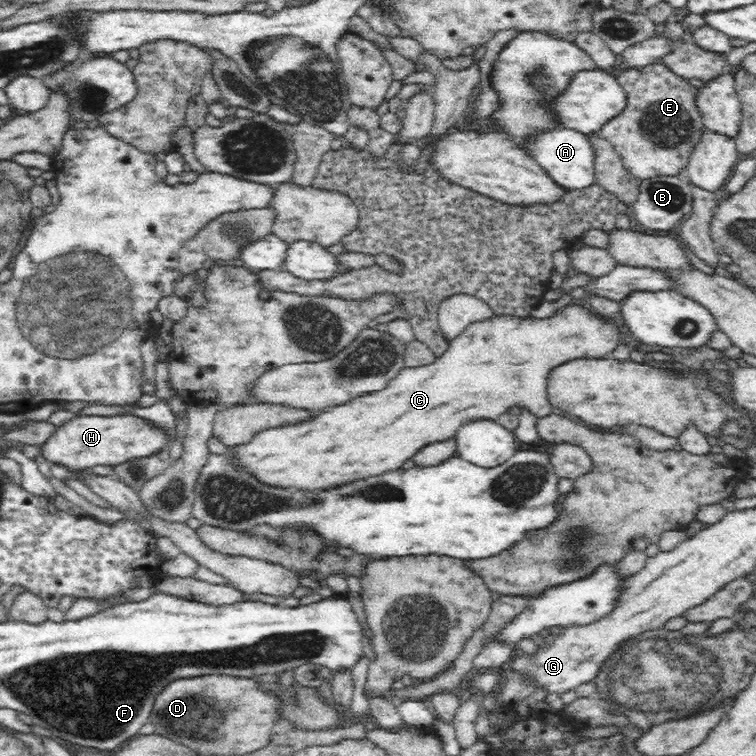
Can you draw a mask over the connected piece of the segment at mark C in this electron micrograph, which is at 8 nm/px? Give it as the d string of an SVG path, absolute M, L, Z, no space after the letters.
M568 304L559 312L556 312L556 314L550 316L550 318L542 319L531 316L528 318L510 318L509 316L495 315L494 318L490 318L490 320L474 322L474 324L470 324L458 338L450 340L445 353L440 357L436 357L432 364L416 368L404 367L392 380L390 380L390 382L388 382L384 390L380 390L380 392L364 394L347 404L338 406L336 410L328 410L328 412L316 414L316 416L314 416L312 420L308 420L308 422L298 422L298 424L282 426L282 428L272 428L272 430L268 430L268 432L264 432L264 434L258 434L258 438L254 438L250 444L234 448L234 450L240 450L240 454L244 454L244 460L242 460L240 456L235 456L235 460L237 460L241 466L246 464L245 468L256 470L256 474L260 474L260 478L264 478L264 482L272 482L274 486L304 486L304 488L336 486L336 482L348 482L348 478L366 478L368 474L384 474L384 470L394 470L394 468L398 470L400 466L405 467L409 465L412 462L412 458L421 448L424 448L424 446L452 439L456 435L456 432L458 432L458 428L462 427L464 422L468 422L468 420L484 418L486 420L496 421L500 415L508 412L510 408L518 406L527 409L532 415L536 416L537 420L554 415L554 408L548 403L548 396L546 396L545 388L545 382L550 370L565 362L580 358L599 359L609 357L610 353L616 350L622 329L622 324L605 322L605 320L589 312L589 309L586 309L584 305L578 304Z

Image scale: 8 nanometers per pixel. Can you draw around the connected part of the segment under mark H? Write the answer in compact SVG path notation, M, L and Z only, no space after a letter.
M132 414L112 416L78 415L57 428L51 438L40 447L40 456L53 464L70 470L75 475L95 466L113 466L146 458L167 449L168 440L164 431L150 427L146 421Z

